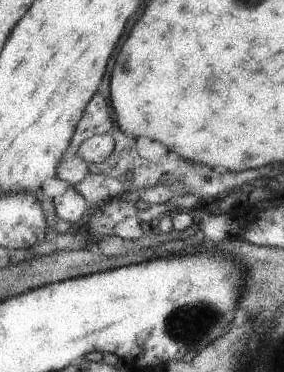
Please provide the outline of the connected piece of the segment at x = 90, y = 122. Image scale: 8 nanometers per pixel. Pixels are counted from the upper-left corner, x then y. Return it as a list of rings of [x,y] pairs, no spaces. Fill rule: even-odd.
[[[97,91],[97,94],[89,102],[75,134],[73,134],[71,146],[67,149],[66,154],[74,157],[75,154],[78,154],[81,144],[84,144],[92,136],[109,133],[114,122],[115,118],[111,118],[111,108],[109,108],[107,98],[103,96],[103,92]]]

